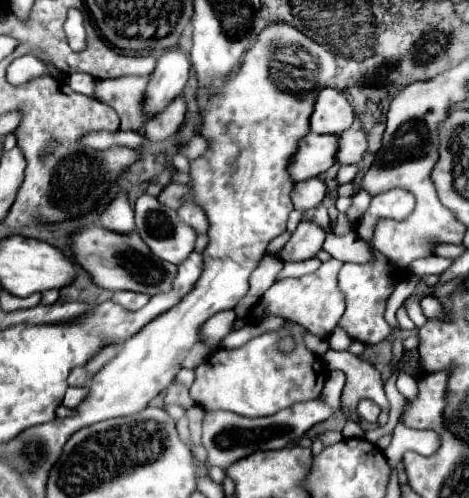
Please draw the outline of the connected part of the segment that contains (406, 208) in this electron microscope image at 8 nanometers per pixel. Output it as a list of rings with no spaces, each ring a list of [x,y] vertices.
[[[391,189],[387,193],[381,193],[371,199],[369,209],[365,211],[363,219],[357,225],[357,233],[369,241],[373,237],[373,227],[377,219],[391,217],[391,219],[401,221],[413,211],[413,207],[415,207],[415,199],[405,189]]]

